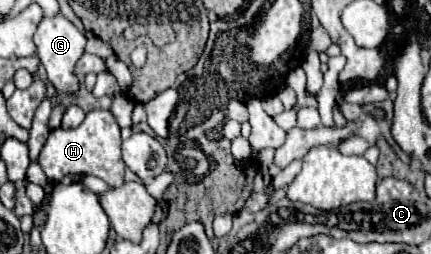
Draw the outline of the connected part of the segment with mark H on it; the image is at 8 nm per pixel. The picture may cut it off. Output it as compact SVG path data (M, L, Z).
M110 110L88 112L84 122L74 130L54 128L40 150L38 164L42 166L50 182L60 182L66 174L82 172L82 174L98 176L114 188L122 186L126 164L122 160L122 150L120 150L120 126L116 124L112 112Z

